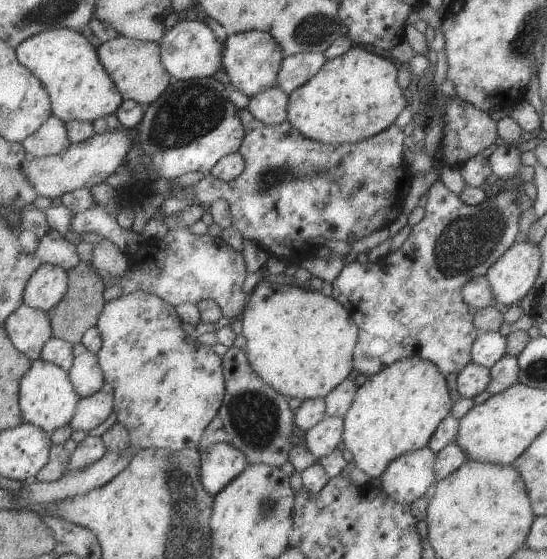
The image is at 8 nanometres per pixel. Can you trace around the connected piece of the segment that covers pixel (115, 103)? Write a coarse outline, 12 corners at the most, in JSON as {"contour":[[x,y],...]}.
{"contour":[[81,30],[26,39],[17,55],[53,114],[90,121],[125,98]]}

